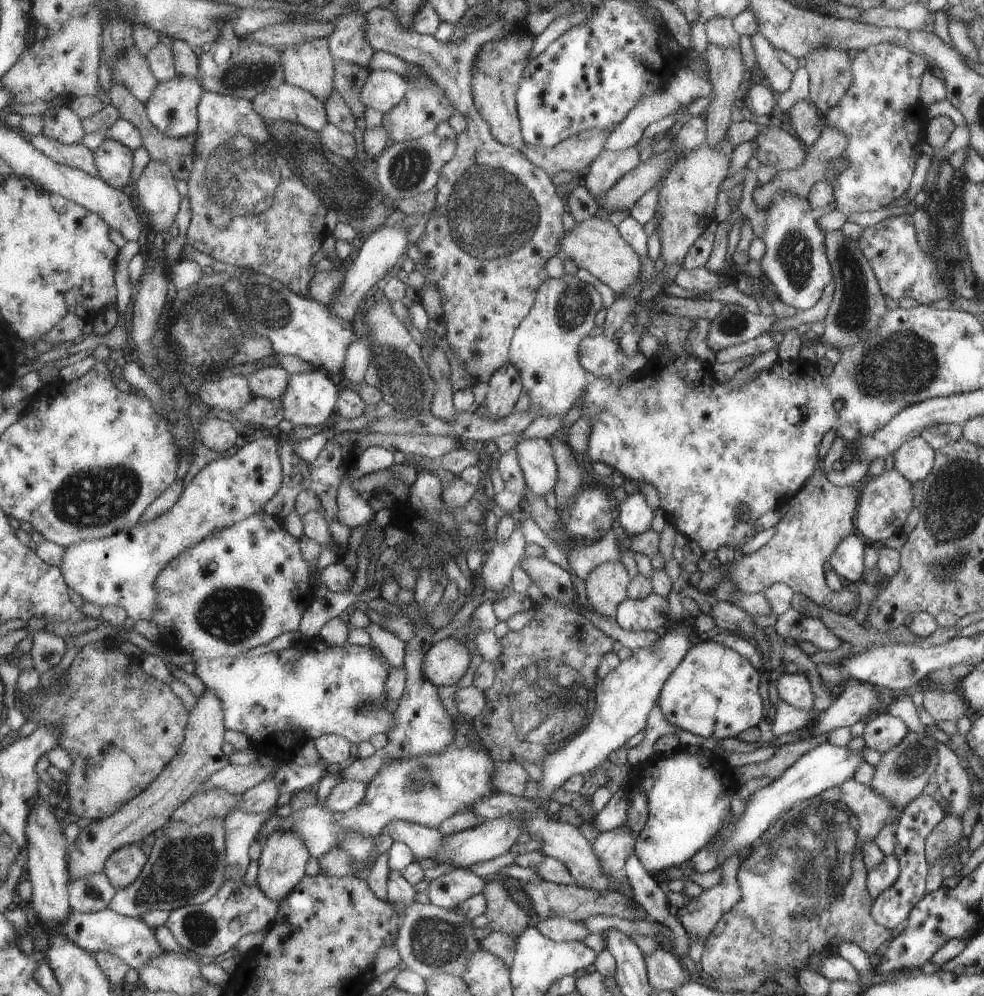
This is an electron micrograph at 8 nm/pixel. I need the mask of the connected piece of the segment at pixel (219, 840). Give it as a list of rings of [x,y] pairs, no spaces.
[[[208,818],[198,826],[174,822],[157,833],[143,873],[134,884],[119,890],[110,909],[118,914],[139,918],[140,914],[150,910],[174,911],[188,905],[204,904],[222,888],[224,866],[226,846],[222,818]]]

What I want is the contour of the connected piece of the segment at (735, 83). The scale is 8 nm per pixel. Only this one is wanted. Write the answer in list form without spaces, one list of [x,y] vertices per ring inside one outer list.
[[[709,43],[704,54],[706,54],[705,58],[708,63],[709,81],[713,85],[712,101],[705,112],[707,120],[704,144],[716,148],[716,144],[720,144],[727,136],[727,128],[732,122],[730,118],[732,106],[736,104],[736,92],[738,92],[742,81],[748,78],[749,73],[746,71],[739,48],[726,48],[726,46],[716,46],[716,44]]]

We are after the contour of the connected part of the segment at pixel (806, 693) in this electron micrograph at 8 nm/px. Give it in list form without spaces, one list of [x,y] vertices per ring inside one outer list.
[[[781,670],[772,681],[772,692],[789,706],[799,710],[811,710],[814,705],[814,692],[806,674],[797,672],[786,674]]]

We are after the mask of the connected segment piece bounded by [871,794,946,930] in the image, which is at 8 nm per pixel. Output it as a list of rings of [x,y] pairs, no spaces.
[[[920,794],[914,799],[902,813],[898,826],[896,826],[896,850],[895,858],[899,860],[899,881],[894,882],[880,897],[874,898],[871,914],[875,922],[880,926],[893,930],[904,918],[911,914],[916,905],[919,905],[922,896],[926,894],[926,876],[930,866],[924,856],[924,842],[930,836],[934,826],[938,826],[946,819],[946,810],[943,810],[939,802],[933,796]]]

